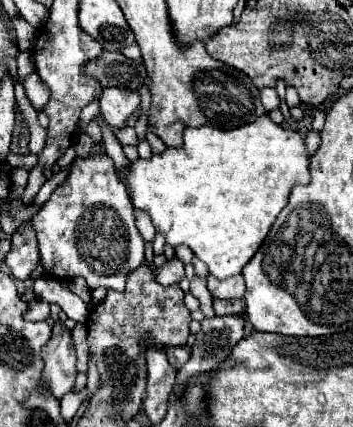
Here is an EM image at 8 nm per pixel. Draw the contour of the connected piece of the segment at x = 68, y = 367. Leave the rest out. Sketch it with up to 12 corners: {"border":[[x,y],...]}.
{"border":[[63,321],[41,351],[43,381],[57,399],[77,375],[73,337]]}

